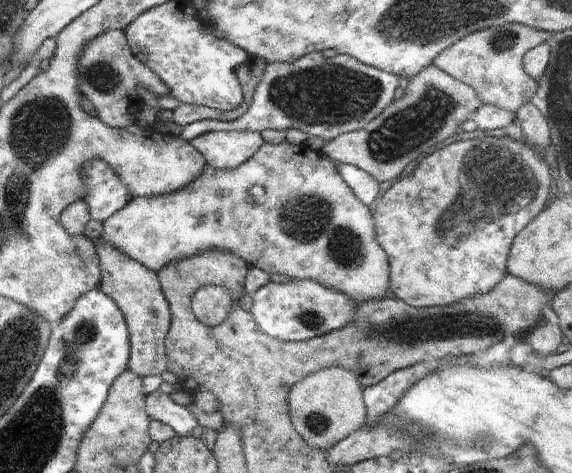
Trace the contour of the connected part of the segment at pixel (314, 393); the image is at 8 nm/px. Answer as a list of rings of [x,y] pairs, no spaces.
[[[328,366],[309,373],[290,388],[287,397],[294,429],[308,445],[329,450],[365,423],[367,407],[363,400],[363,390],[357,375],[340,366]]]

